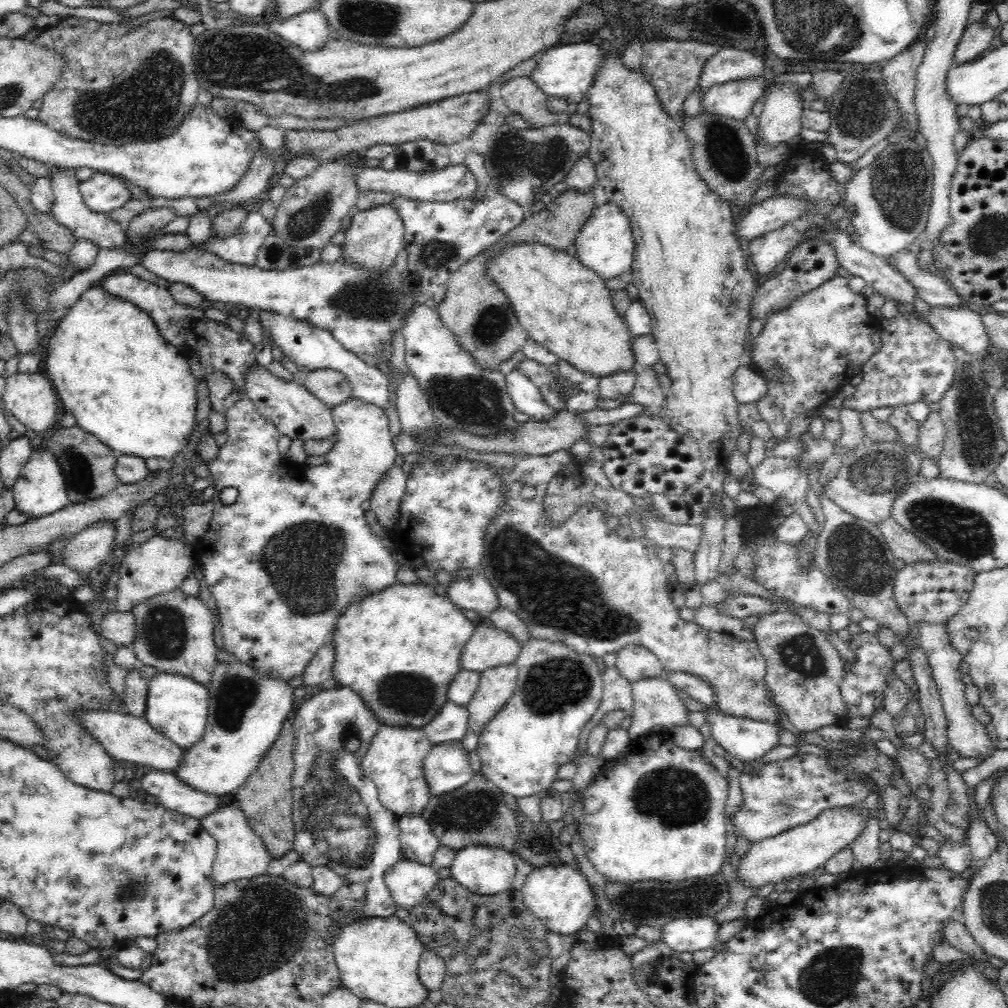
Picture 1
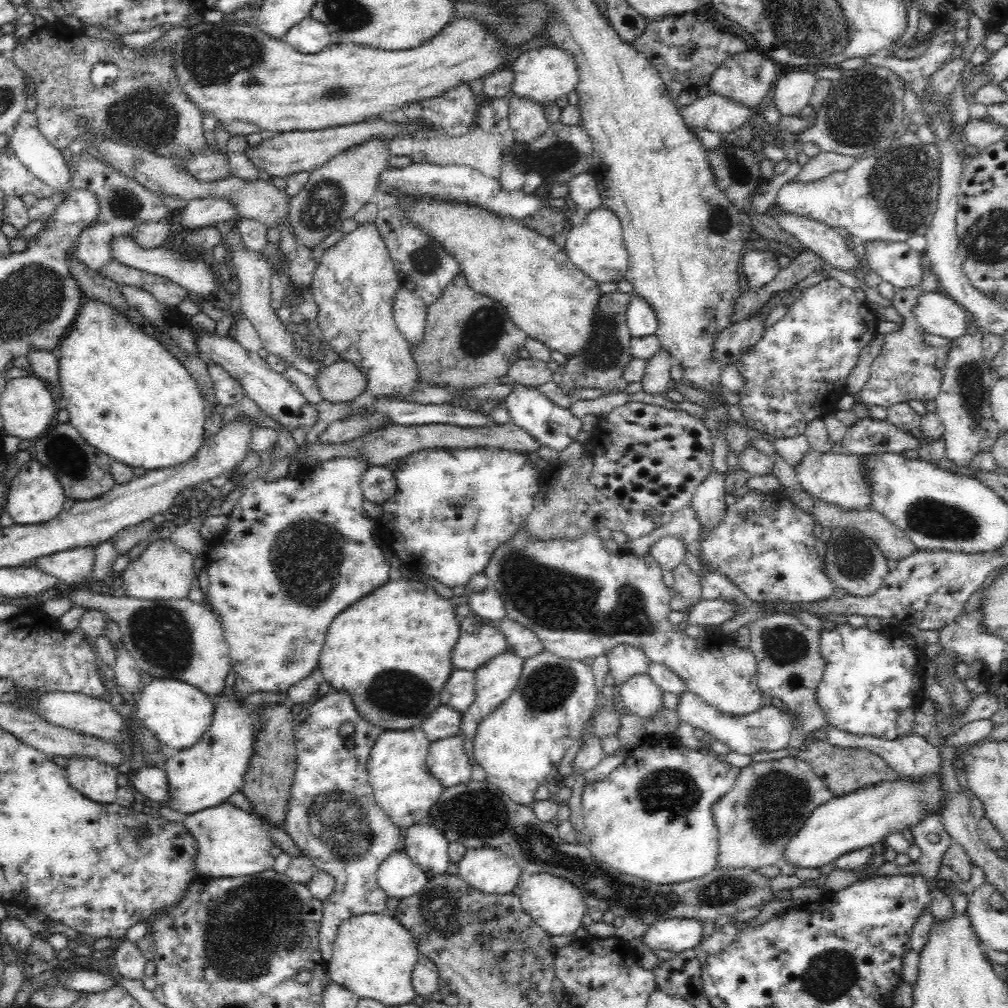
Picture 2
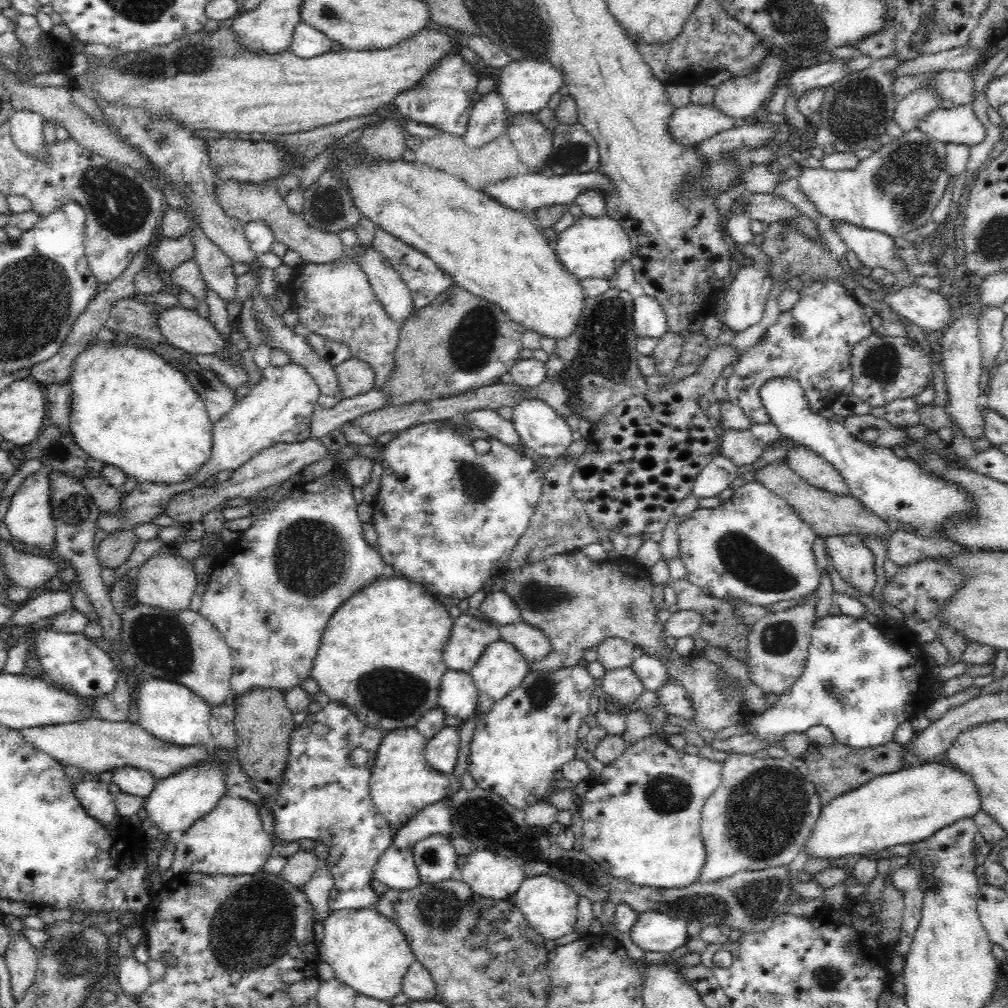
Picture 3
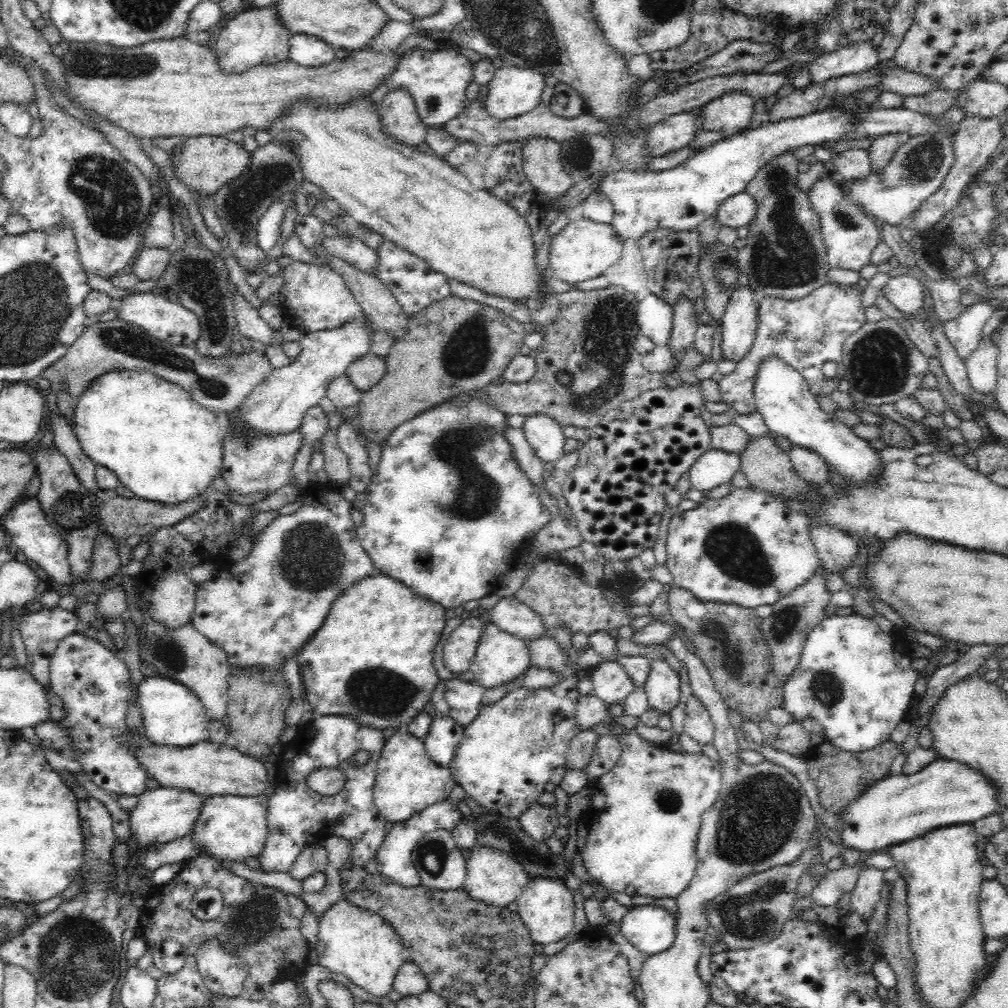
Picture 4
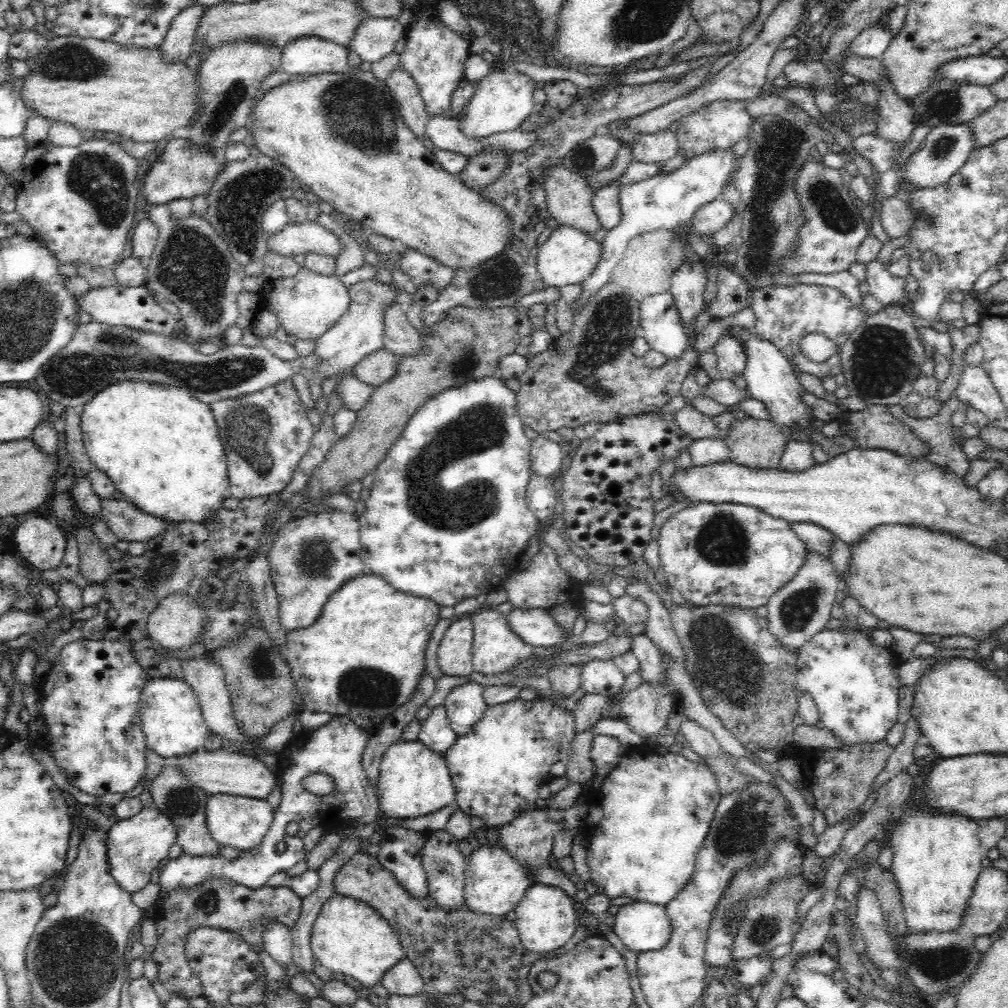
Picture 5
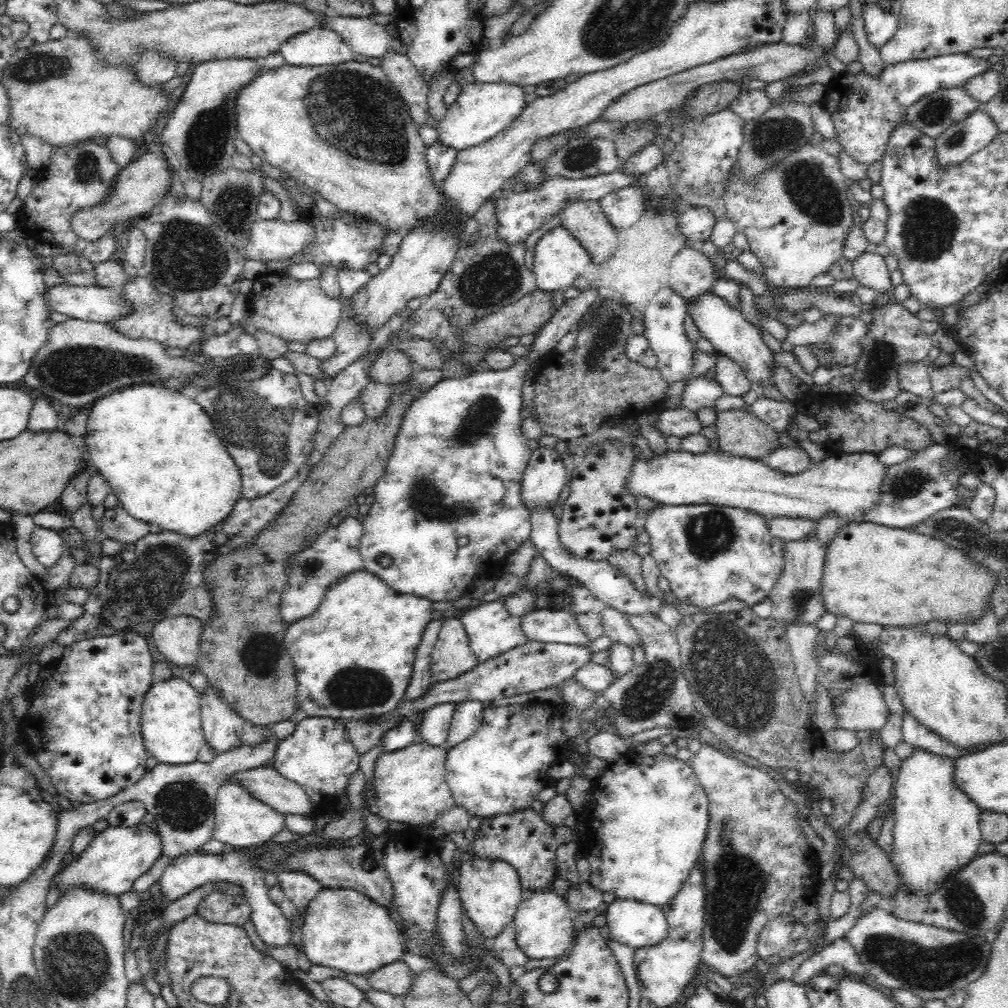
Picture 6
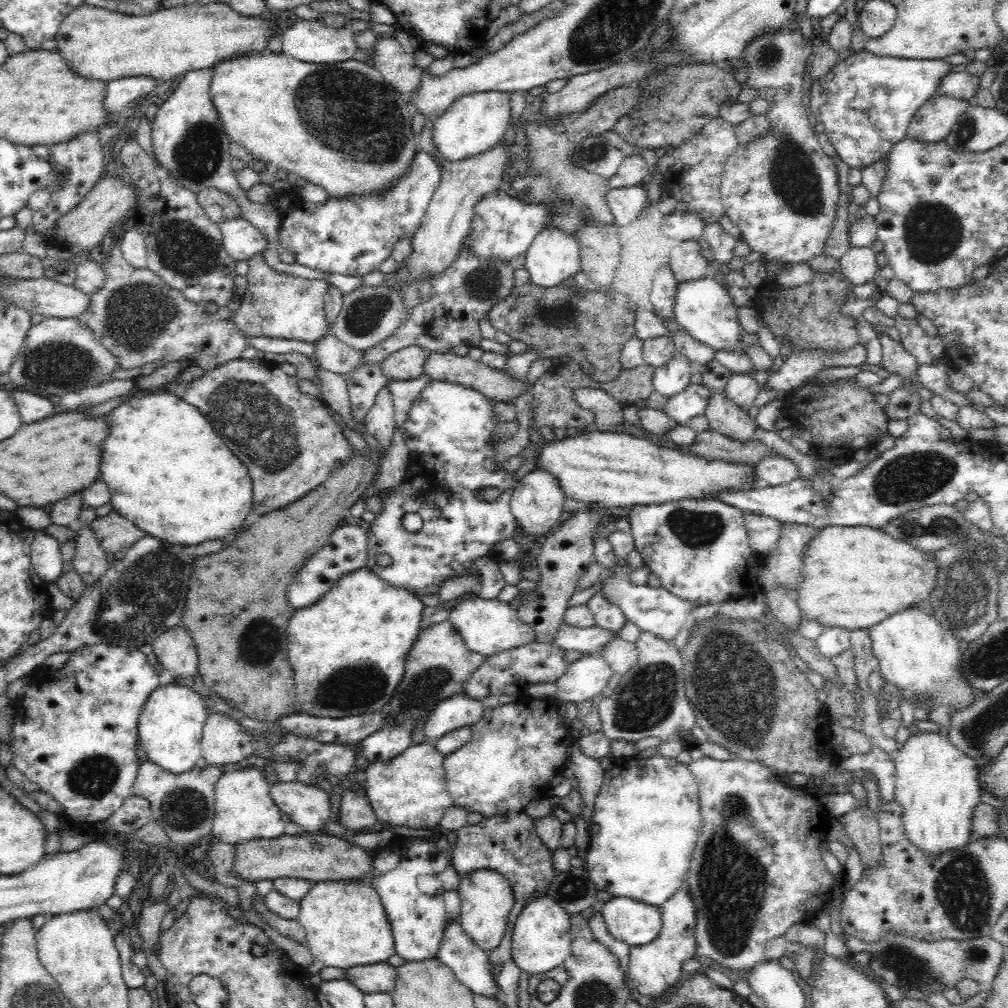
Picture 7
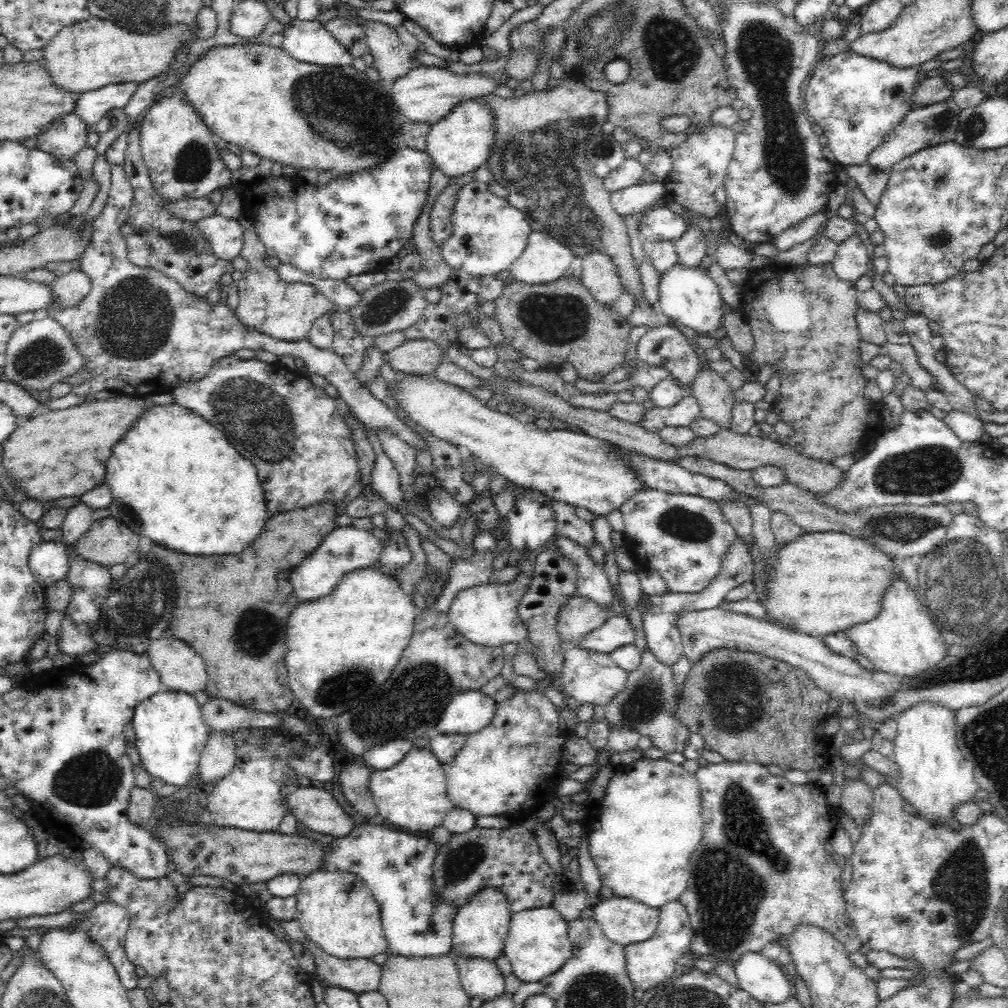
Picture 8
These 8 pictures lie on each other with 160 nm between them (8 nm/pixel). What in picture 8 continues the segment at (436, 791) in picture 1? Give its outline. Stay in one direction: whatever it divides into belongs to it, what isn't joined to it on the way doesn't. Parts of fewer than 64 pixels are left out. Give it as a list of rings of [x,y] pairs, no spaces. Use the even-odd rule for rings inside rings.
[[[481,690],[458,693],[442,712],[437,731],[442,734],[469,735],[489,725],[497,702]]]

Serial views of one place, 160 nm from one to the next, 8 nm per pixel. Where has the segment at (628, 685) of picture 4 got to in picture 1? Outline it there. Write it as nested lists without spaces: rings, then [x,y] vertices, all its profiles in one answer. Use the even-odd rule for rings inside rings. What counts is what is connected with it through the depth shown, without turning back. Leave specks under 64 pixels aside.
[[[652,676],[652,678],[644,678],[631,683],[631,689],[633,710],[631,711],[631,725],[627,729],[627,733],[632,741],[637,737],[651,734],[652,728],[655,726],[664,727],[666,734],[672,726],[688,725],[686,706],[678,699],[676,689],[662,676]]]

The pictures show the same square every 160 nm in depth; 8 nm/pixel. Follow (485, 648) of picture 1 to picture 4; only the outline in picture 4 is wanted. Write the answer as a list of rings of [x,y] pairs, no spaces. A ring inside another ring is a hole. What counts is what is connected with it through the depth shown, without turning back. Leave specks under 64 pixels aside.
[[[468,618],[454,629],[443,647],[443,663],[452,672],[466,672],[476,654],[485,622]]]

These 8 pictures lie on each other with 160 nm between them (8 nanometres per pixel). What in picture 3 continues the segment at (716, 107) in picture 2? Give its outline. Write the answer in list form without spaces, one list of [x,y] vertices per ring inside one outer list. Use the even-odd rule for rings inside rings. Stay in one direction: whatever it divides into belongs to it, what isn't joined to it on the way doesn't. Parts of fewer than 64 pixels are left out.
[[[690,103],[674,109],[668,118],[668,133],[675,144],[694,146],[708,138],[729,130],[737,124],[712,105],[702,106]]]

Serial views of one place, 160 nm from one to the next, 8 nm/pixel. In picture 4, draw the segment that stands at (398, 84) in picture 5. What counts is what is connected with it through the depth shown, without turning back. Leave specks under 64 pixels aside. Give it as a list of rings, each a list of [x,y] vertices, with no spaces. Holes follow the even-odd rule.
[[[405,88],[388,90],[378,105],[382,126],[388,135],[410,146],[425,141],[428,126],[421,122],[416,103]]]

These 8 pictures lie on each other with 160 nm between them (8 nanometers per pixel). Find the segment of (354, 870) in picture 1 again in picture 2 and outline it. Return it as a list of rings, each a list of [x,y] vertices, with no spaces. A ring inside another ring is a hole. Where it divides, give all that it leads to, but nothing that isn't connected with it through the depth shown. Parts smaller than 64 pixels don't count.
[[[330,690],[323,697],[305,708],[293,718],[295,749],[297,752],[284,829],[296,846],[306,851],[307,858],[335,879],[335,890],[322,901],[322,920],[319,930],[319,950],[323,960],[328,962],[333,956],[336,928],[343,920],[360,914],[387,912],[387,895],[377,884],[378,866],[401,846],[403,831],[398,829],[385,812],[376,804],[373,788],[369,783],[367,762],[381,728],[360,717],[354,708],[352,697],[344,691]]]

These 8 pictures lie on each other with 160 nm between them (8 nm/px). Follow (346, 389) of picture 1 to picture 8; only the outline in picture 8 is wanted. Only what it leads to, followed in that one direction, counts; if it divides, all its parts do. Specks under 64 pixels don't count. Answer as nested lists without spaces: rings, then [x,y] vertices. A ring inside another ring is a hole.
[[[419,339],[407,341],[402,346],[390,350],[388,363],[397,374],[428,375],[435,373],[442,364],[445,351],[440,349],[432,340]]]

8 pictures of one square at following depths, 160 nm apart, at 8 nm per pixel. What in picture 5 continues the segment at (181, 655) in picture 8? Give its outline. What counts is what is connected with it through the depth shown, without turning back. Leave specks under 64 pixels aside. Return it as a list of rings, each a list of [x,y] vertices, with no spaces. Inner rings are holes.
[[[184,593],[164,597],[147,620],[147,634],[159,646],[180,650],[196,642],[203,629],[203,613],[198,602]]]

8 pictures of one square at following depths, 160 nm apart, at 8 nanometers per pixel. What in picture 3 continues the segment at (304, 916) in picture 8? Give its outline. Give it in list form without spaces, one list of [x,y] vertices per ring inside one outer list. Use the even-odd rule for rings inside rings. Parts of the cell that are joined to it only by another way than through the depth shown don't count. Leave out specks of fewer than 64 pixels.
[[[369,907],[358,910],[330,910],[323,920],[324,937],[317,943],[318,962],[326,963],[335,972],[335,978],[351,986],[360,995],[376,1000],[388,1001],[401,990],[403,976],[410,964],[415,961],[411,947],[408,945],[404,933],[395,922],[382,916]]]

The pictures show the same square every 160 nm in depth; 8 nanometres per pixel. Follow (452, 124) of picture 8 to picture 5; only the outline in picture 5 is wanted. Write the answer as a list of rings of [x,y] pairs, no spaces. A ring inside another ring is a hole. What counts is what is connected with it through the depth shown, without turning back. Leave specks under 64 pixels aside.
[[[508,70],[491,72],[488,76],[484,76],[482,80],[479,80],[478,87],[464,107],[463,113],[456,117],[459,130],[471,140],[484,140],[484,138],[490,138],[496,134],[517,130],[534,110],[532,107],[534,104],[534,99],[532,99],[532,92],[535,90],[534,83],[535,80],[531,76]]]

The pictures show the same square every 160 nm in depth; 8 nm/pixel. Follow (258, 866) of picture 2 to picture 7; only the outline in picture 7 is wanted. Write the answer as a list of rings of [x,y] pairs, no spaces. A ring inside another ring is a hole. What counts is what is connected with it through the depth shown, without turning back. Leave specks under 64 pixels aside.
[[[248,765],[220,777],[214,790],[212,833],[221,843],[236,845],[253,839],[273,840],[285,834],[287,819],[270,796],[270,783],[262,770]]]

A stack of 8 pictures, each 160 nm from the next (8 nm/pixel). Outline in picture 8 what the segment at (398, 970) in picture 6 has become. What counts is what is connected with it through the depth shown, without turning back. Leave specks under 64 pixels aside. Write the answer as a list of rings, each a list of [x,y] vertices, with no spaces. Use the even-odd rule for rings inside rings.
[[[314,942],[305,945],[307,952],[314,955],[315,970],[312,980],[328,987],[340,987],[357,994],[376,991],[380,982],[380,966],[371,959],[340,959],[329,956]]]

